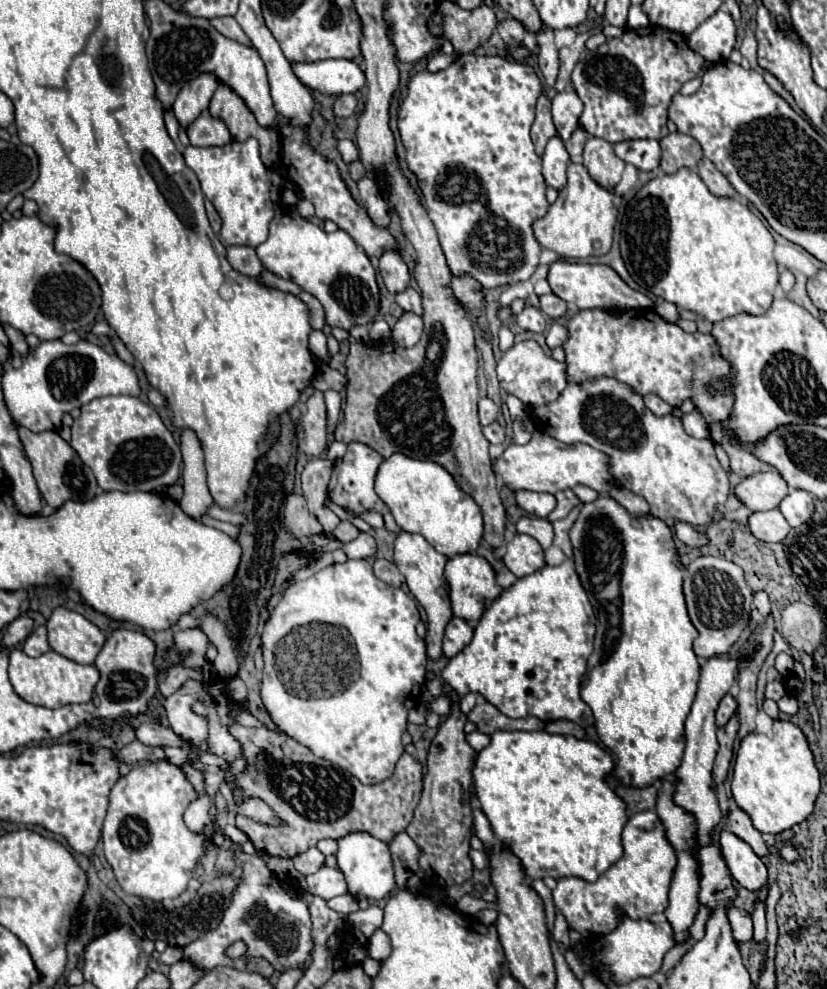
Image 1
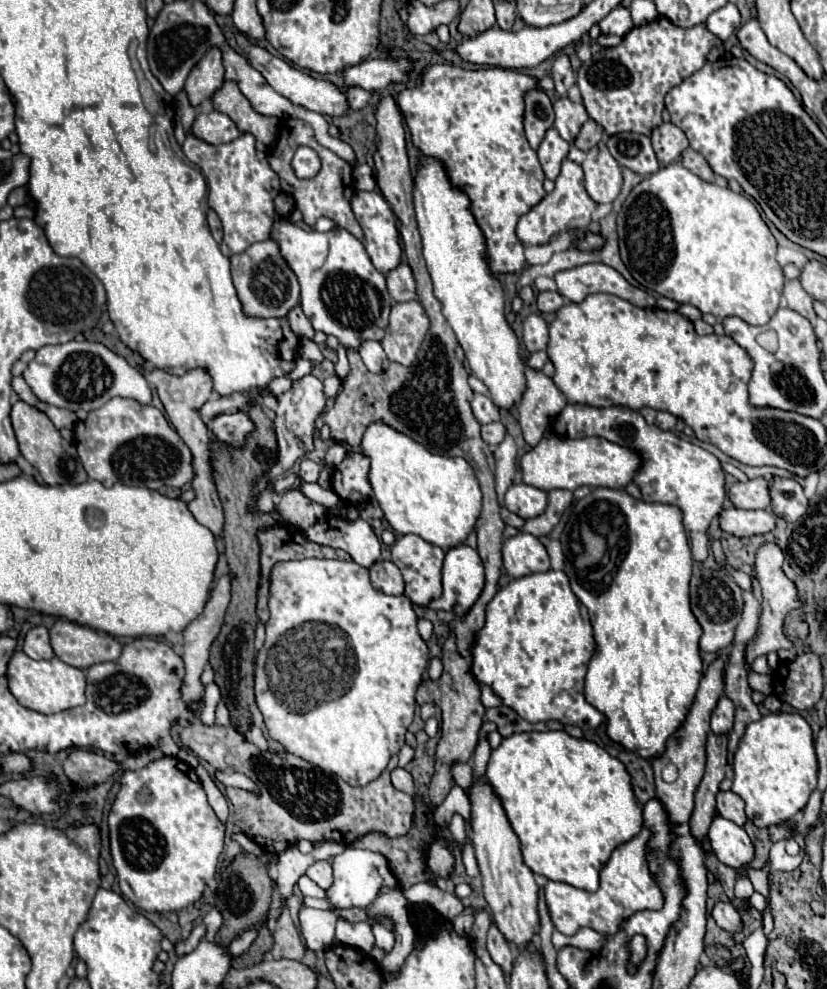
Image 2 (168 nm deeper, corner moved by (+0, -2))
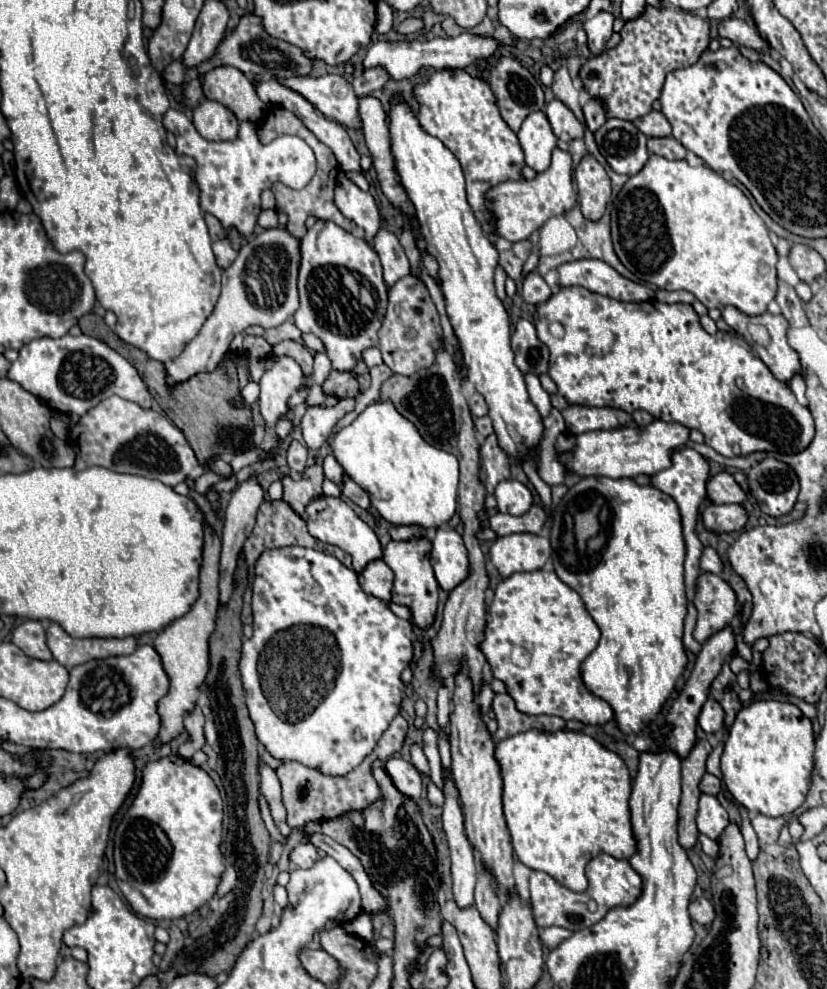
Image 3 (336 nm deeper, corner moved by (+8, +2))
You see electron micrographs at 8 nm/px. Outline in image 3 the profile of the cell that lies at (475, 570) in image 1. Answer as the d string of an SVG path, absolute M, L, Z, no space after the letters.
M438 528L432 540L430 562L442 590L452 590L468 574L468 552L454 528Z

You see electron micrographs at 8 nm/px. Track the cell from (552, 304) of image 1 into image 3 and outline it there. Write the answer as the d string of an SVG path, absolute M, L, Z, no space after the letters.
M530 272L524 276L524 284L522 284L522 298L530 304L540 304L546 302L550 298L550 286L544 282L544 278L536 272Z

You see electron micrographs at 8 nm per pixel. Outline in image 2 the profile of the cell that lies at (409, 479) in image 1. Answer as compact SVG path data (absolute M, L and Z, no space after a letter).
M376 422L372 424L362 438L364 452L370 456L370 484L374 490L374 498L384 510L384 518L388 524L400 534L418 534L426 542L450 550L466 542L468 534L474 532L480 514L480 488L478 480L464 458L448 458L440 454L430 454L424 446L416 444L412 438L392 430L390 426Z

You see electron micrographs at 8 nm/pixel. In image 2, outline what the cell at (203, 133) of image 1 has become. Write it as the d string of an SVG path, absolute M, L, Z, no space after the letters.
M212 110L210 114L198 114L192 126L192 134L208 144L228 144L240 136L236 124L222 112Z

